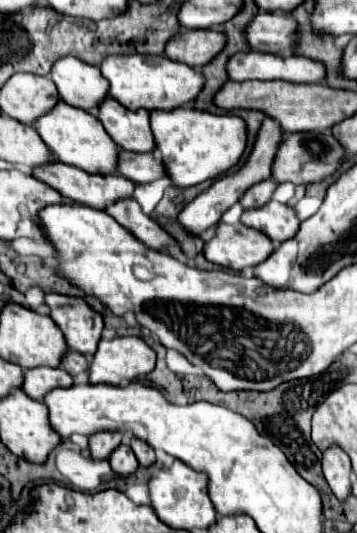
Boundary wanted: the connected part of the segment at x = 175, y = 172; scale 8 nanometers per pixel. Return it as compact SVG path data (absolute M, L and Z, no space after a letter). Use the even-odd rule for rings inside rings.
M180 106L166 112L150 114L152 132L156 138L154 156L166 166L166 172L176 186L194 186L204 180L214 180L236 166L246 150L246 122L234 114L210 114L194 106Z

